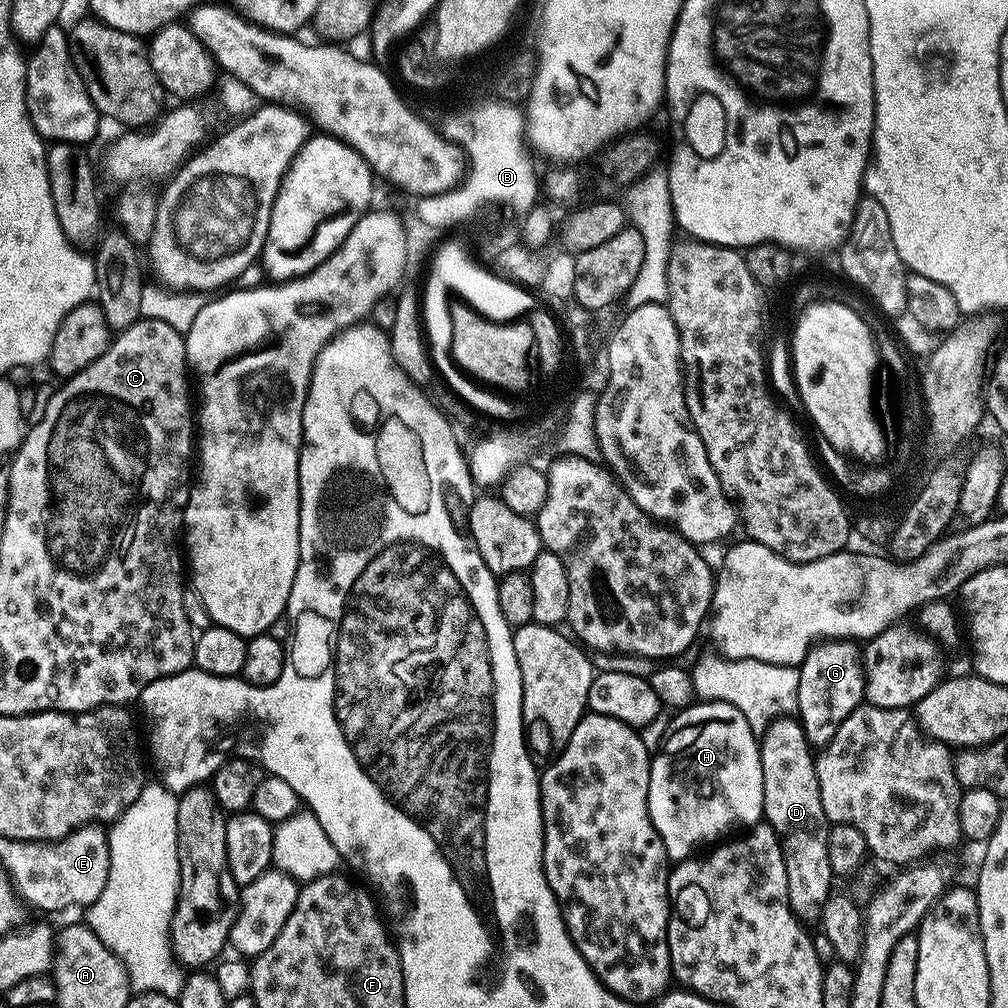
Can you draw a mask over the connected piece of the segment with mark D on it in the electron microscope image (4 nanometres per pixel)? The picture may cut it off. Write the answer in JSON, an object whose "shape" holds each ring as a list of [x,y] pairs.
{"shape":[[[781,718],[768,727],[759,741],[760,761],[762,762],[762,782],[764,783],[763,819],[776,832],[780,839],[780,849],[786,862],[786,882],[788,901],[796,919],[812,926],[819,921],[828,897],[833,895],[832,880],[834,873],[830,866],[830,854],[826,850],[829,823],[826,810],[822,810],[822,790],[818,790],[816,756],[813,745],[809,744],[804,725],[796,718]]]}

